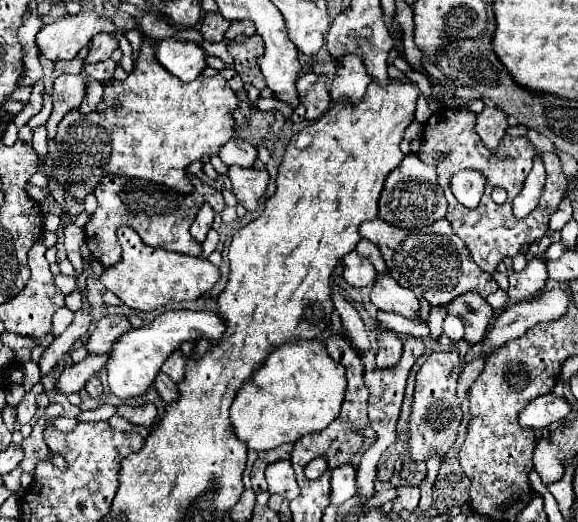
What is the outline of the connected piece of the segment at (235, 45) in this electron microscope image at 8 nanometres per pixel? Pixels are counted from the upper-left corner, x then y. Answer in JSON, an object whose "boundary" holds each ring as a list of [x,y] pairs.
{"boundary":[[[258,34],[236,36],[228,42],[228,54],[234,58],[234,70],[240,74],[242,82],[252,84],[258,90],[266,88],[264,76],[258,68],[258,58],[264,54],[264,42]]]}

